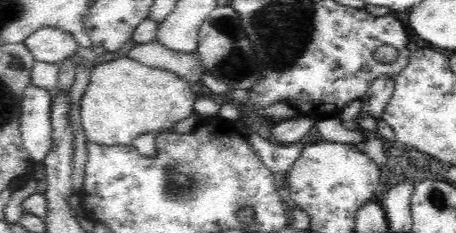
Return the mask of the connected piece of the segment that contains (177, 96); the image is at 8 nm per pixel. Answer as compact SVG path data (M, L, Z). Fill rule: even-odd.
M127 55L123 57L116 57L112 61L104 62L103 64L98 64L96 67L91 67L90 82L87 85L87 89L81 98L81 124L83 125L83 130L85 132L85 137L87 142L106 144L106 145L132 145L134 139L138 135L144 135L144 133L162 133L172 131L172 127L178 123L178 121L184 121L188 119L192 113L194 113L194 102L197 101L197 97L194 95L194 91L191 88L192 83L184 78L178 76L178 74L172 73L168 70L158 69L150 67L130 59Z

